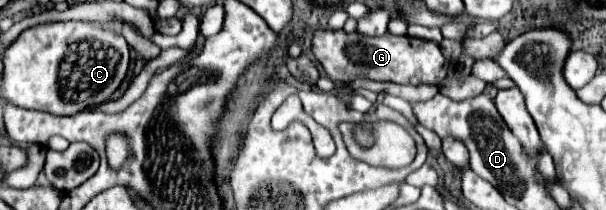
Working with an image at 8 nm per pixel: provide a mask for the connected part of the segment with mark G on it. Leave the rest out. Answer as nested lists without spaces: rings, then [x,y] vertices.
[[[316,30],[312,36],[312,54],[324,66],[334,82],[352,82],[356,78],[370,78],[394,84],[440,84],[448,72],[448,60],[442,56],[438,44],[428,40],[414,40],[410,36],[360,36],[340,30]]]

